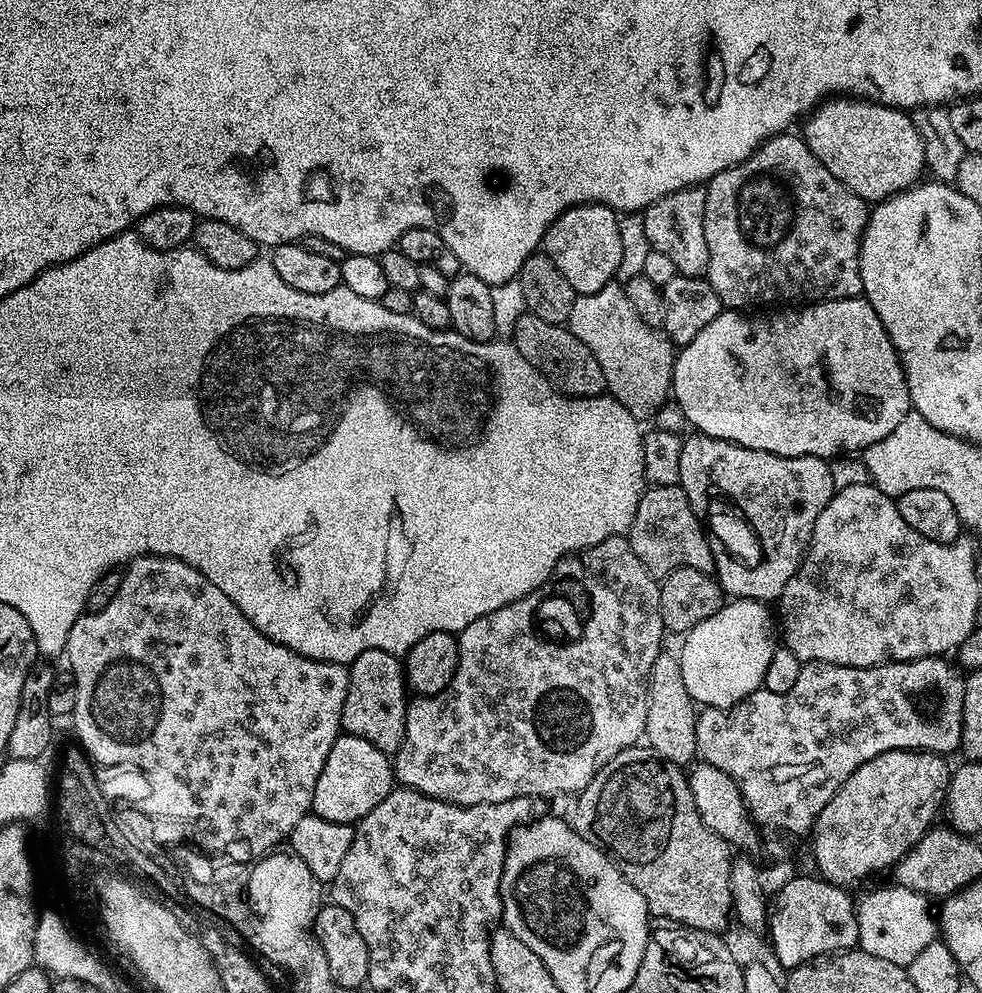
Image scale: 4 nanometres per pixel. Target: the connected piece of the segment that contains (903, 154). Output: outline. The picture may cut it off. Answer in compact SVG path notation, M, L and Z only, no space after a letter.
M828 98L808 113L803 124L802 138L814 158L818 158L818 162L822 162L846 190L858 194L858 198L866 202L889 200L907 188L915 188L921 183L923 176L920 175L925 175L922 138L918 138L918 130L907 111L871 98Z

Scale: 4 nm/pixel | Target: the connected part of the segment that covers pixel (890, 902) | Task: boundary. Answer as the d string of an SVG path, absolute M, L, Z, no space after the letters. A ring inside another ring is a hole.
M891 886L892 888L876 888L865 894L856 904L856 921L858 922L859 949L866 954L874 954L878 958L886 958L886 962L894 962L907 966L913 962L926 946L930 946L938 936L938 920L931 908L929 897L923 892L915 892L909 888Z

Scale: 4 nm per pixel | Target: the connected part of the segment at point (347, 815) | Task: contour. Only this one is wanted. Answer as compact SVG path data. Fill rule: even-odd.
M341 734L326 758L326 766L322 766L322 774L318 774L318 786L314 786L312 812L330 822L355 825L366 814L370 814L370 810L374 810L374 806L378 806L378 802L382 802L382 798L386 798L393 787L394 764L389 753L378 750L370 742L366 742L366 738Z

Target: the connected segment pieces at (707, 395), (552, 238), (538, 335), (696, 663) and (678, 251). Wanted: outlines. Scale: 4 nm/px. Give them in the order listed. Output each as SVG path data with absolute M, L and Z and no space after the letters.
M863 298L854 300L822 300L800 306L797 312L784 312L773 320L755 320L740 310L722 310L710 326L705 326L698 333L698 338L683 345L675 353L672 362L672 391L674 400L680 403L684 416L693 425L695 431L704 432L707 436L722 438L726 442L734 442L738 446L746 446L750 450L766 450L779 456L822 456L840 458L845 454L860 454L865 448L874 446L874 442L882 442L908 412L913 411L912 399L908 383L904 377L904 367L900 364L900 356L896 347L890 342L878 314Z
M576 204L546 230L542 251L558 266L566 282L574 286L577 296L594 294L616 280L616 271L622 262L620 216L605 204Z
M525 312L518 322L514 322L514 330L510 337L511 343L543 376L548 377L565 396L602 396L605 395L606 385L602 366L598 366L598 358L590 354L590 350L567 327L542 322L532 312Z
M734 598L717 614L685 633L678 655L687 693L697 705L728 708L763 687L767 670L778 649L776 622L763 601Z
M683 188L677 192L658 198L642 215L646 226L646 238L652 250L666 254L674 262L677 273L681 276L704 276L710 262L710 250L706 246L704 229L704 207L706 194L704 188Z

